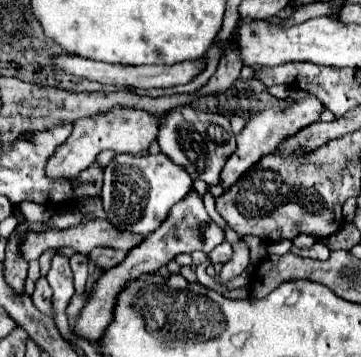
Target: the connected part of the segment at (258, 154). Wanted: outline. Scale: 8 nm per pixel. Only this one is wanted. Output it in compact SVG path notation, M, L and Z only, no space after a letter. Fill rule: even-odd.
M307 96L305 100L295 102L289 108L267 108L267 110L255 114L247 122L247 126L241 130L241 134L237 134L237 150L231 154L231 158L227 160L227 164L225 164L223 172L221 172L221 186L223 186L223 190L229 190L229 186L233 186L243 176L243 172L253 168L255 162L261 160L263 156L267 156L269 152L273 152L279 146L281 138L297 134L301 128L317 122L321 112L323 112L323 104L317 98Z

